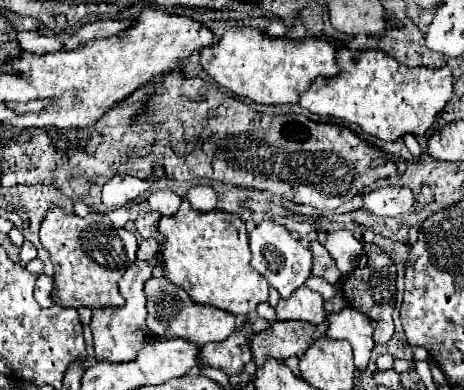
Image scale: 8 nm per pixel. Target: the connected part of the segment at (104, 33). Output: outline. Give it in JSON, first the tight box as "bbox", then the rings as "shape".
{"bbox":[64,21,130,49],"shape":[[[96,21],[96,23],[88,23],[76,35],[72,35],[66,41],[64,49],[74,49],[74,47],[84,45],[90,39],[110,37],[110,35],[116,35],[116,33],[126,31],[126,29],[130,29],[130,21]]]}

